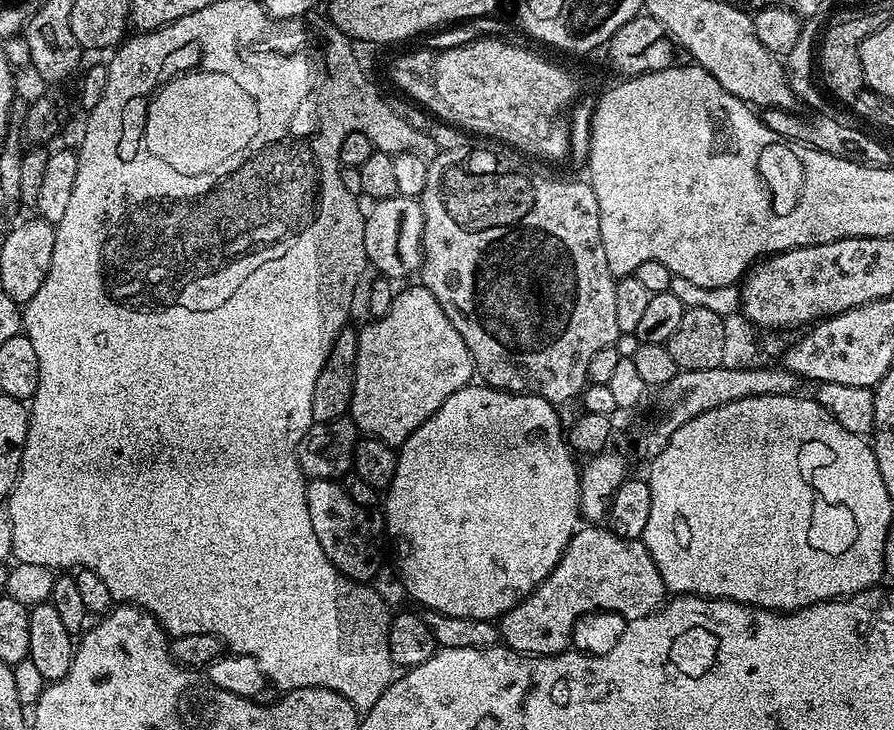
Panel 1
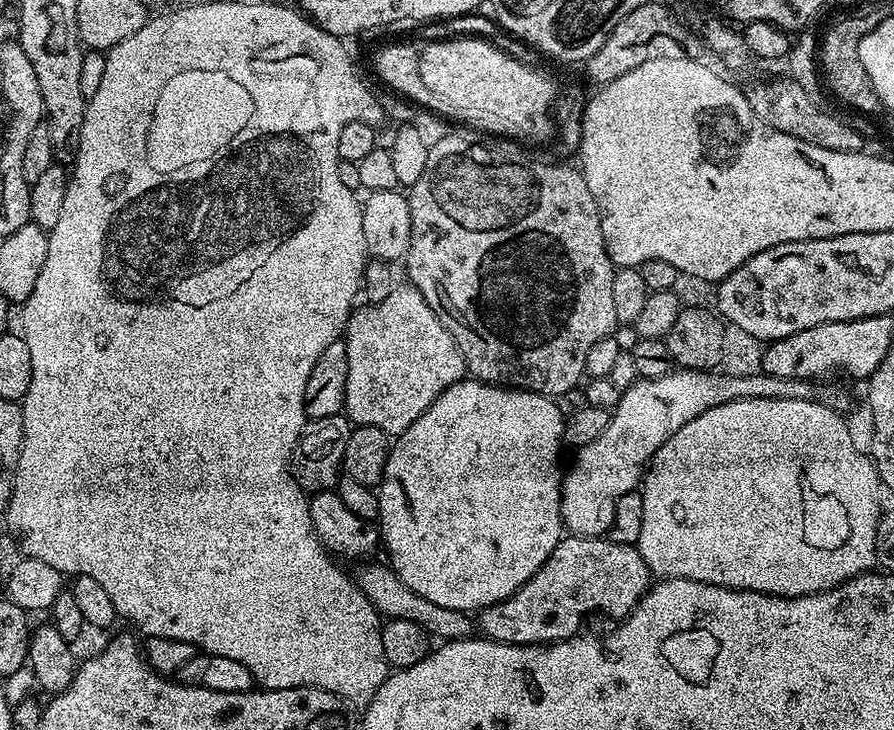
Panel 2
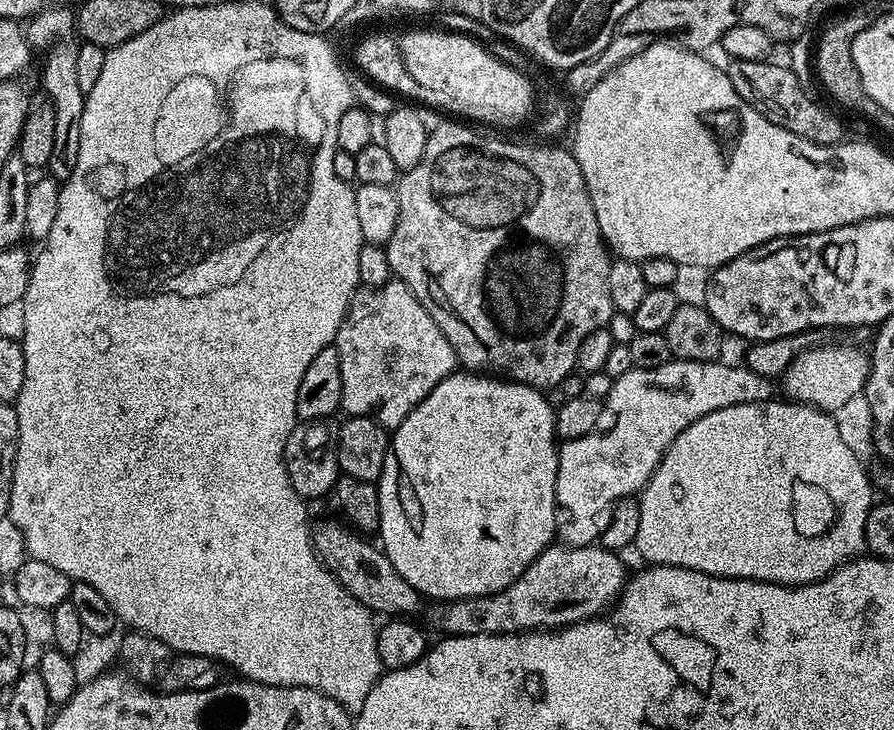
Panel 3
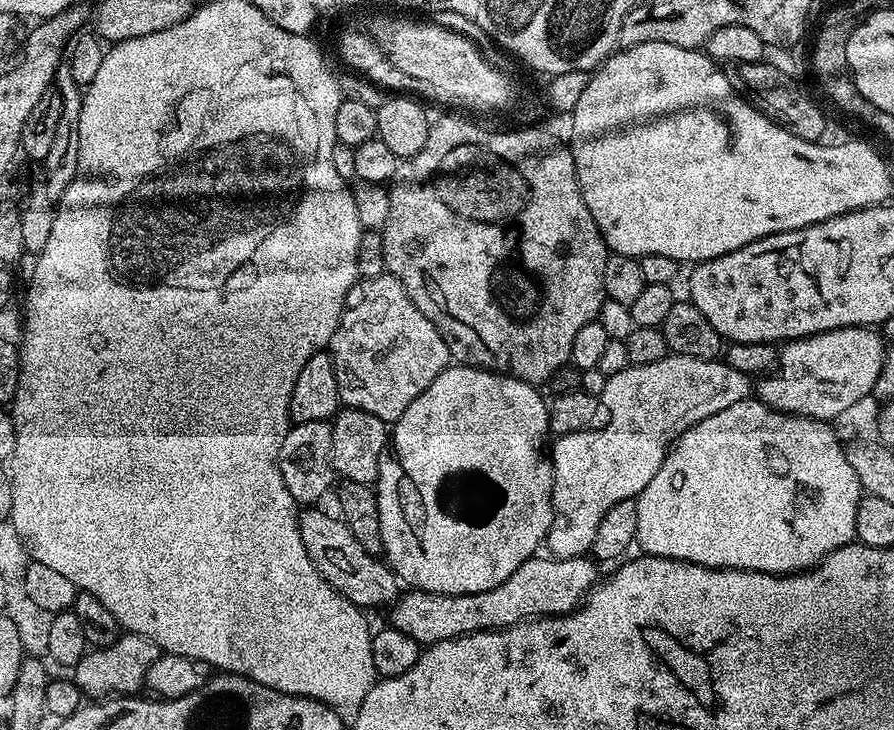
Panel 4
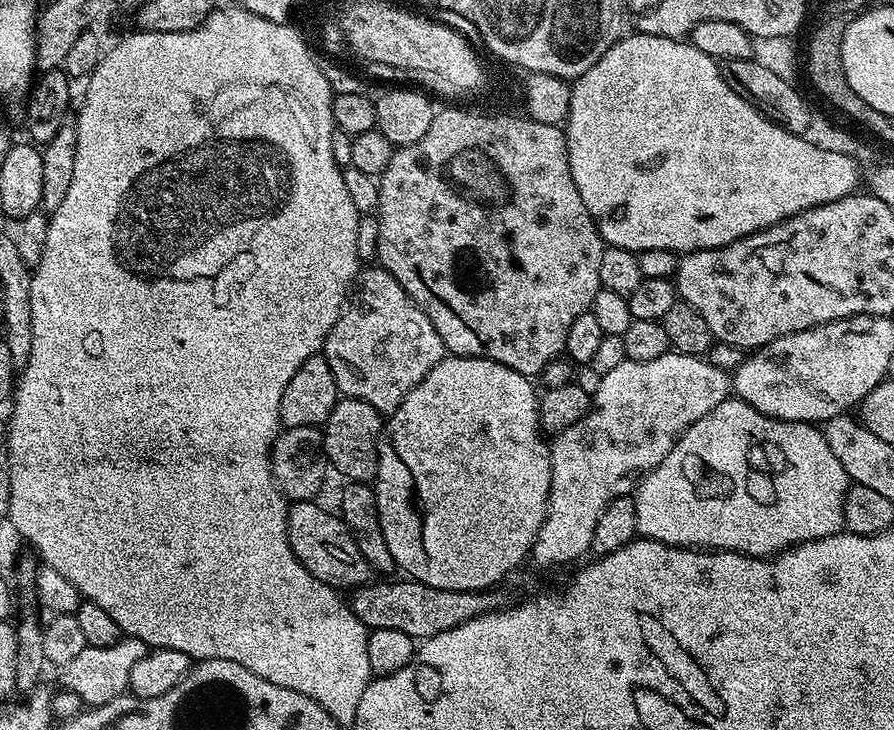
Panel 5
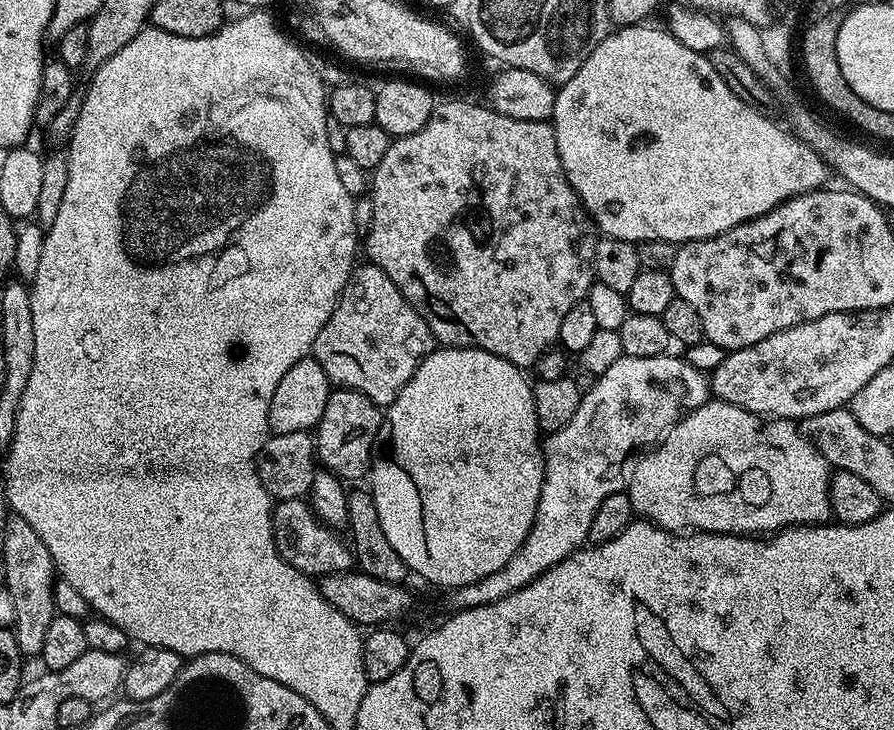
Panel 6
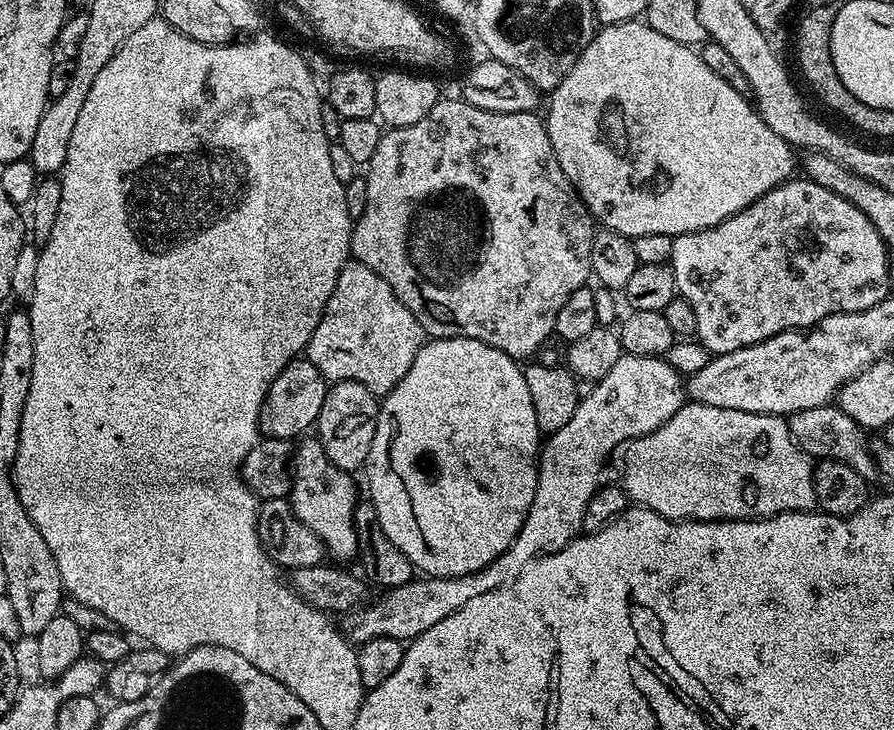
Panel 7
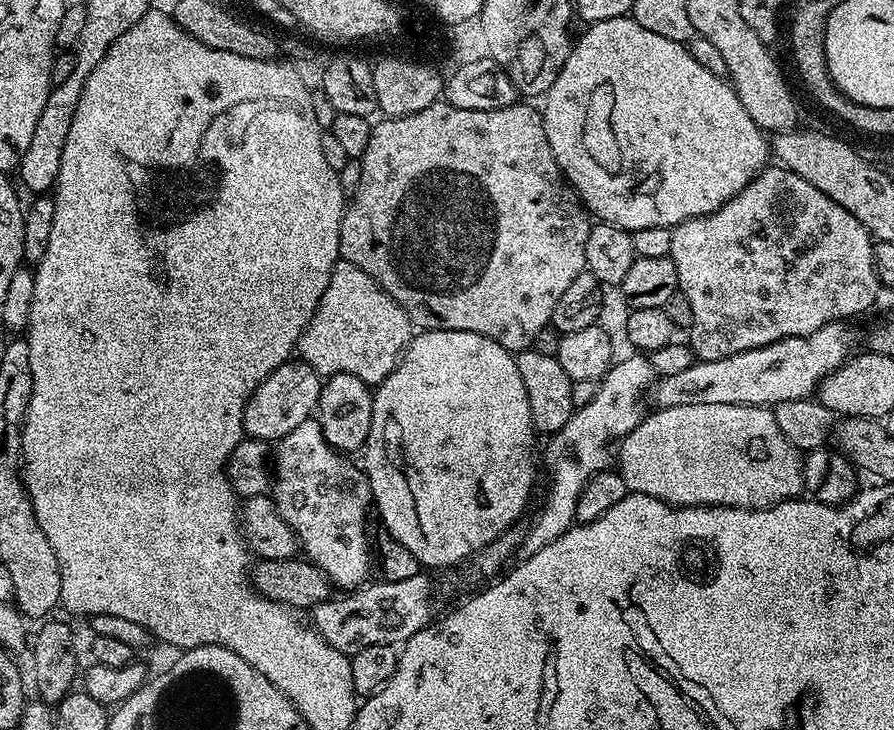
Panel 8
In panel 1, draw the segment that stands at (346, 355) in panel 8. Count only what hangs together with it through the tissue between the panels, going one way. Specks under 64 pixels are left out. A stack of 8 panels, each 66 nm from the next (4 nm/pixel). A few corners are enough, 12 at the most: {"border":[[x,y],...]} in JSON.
{"border":[[438,298],[358,332],[357,433],[399,446],[474,376]]}

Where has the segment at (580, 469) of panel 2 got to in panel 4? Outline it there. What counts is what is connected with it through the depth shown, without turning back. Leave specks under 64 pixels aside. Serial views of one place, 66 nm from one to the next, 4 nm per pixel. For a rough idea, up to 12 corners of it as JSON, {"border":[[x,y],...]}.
{"border":[[723,359],[603,381],[604,425],[555,437],[546,548],[588,556],[702,418],[749,399]]}

